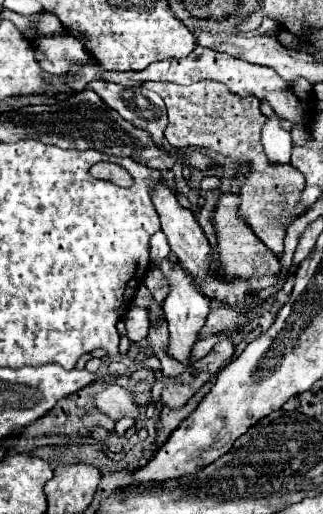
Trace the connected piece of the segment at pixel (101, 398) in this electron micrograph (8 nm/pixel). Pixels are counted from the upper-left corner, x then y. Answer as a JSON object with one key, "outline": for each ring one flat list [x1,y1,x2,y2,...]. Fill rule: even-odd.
{"outline":[[109,384,103,392,95,394,95,406,101,414,109,416,111,420,119,420,123,416,131,416,131,418,139,416,139,410,131,392,117,384]]}

